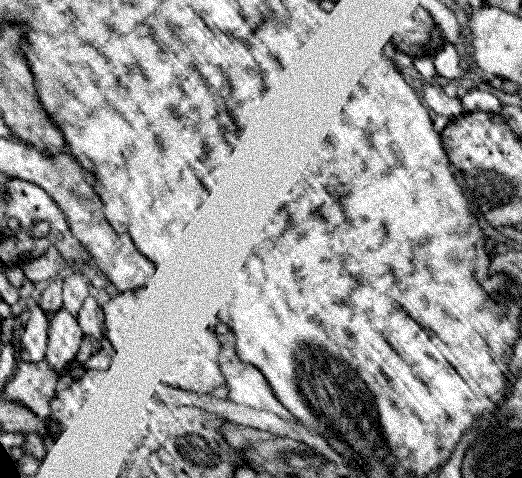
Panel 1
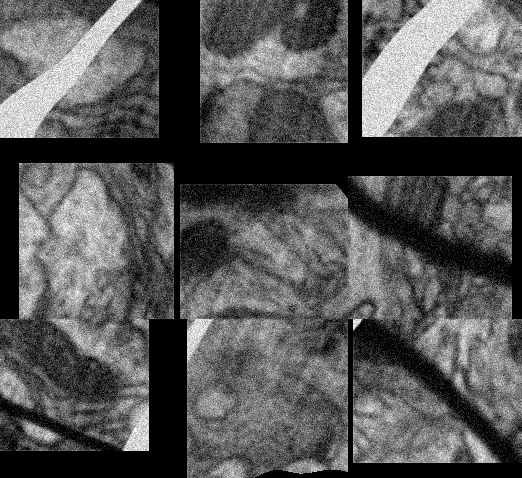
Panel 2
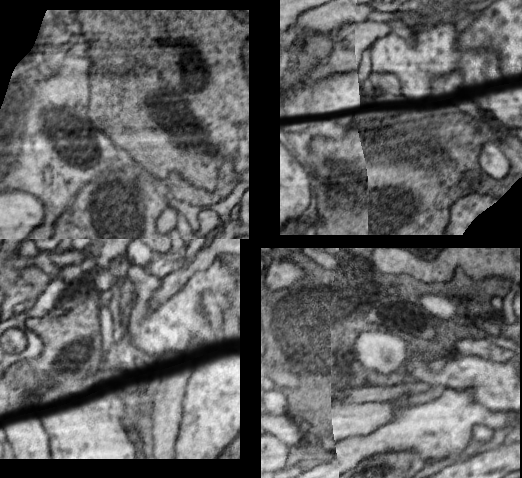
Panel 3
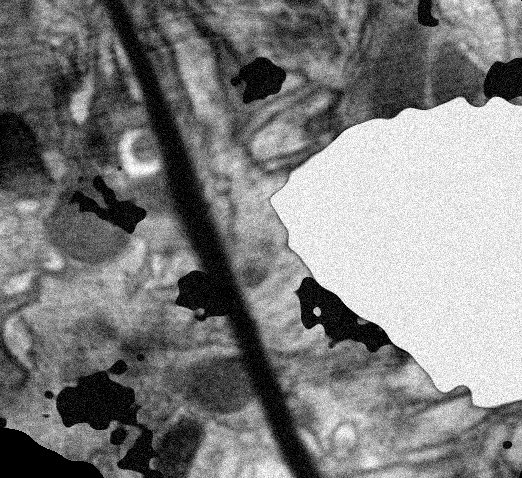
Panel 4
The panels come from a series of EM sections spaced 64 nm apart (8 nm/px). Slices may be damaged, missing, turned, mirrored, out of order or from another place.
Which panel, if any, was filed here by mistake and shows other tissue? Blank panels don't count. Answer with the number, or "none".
1

